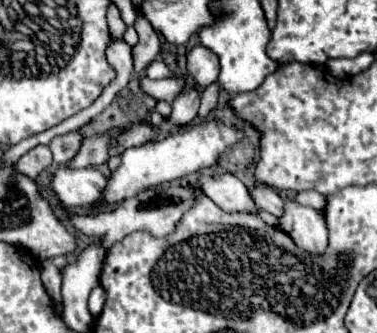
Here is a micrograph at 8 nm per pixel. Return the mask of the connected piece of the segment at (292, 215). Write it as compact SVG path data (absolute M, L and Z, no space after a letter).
M287 199L285 213L279 219L279 227L295 241L299 249L305 249L313 257L325 255L325 249L329 245L327 225L317 209L301 207L295 201Z

